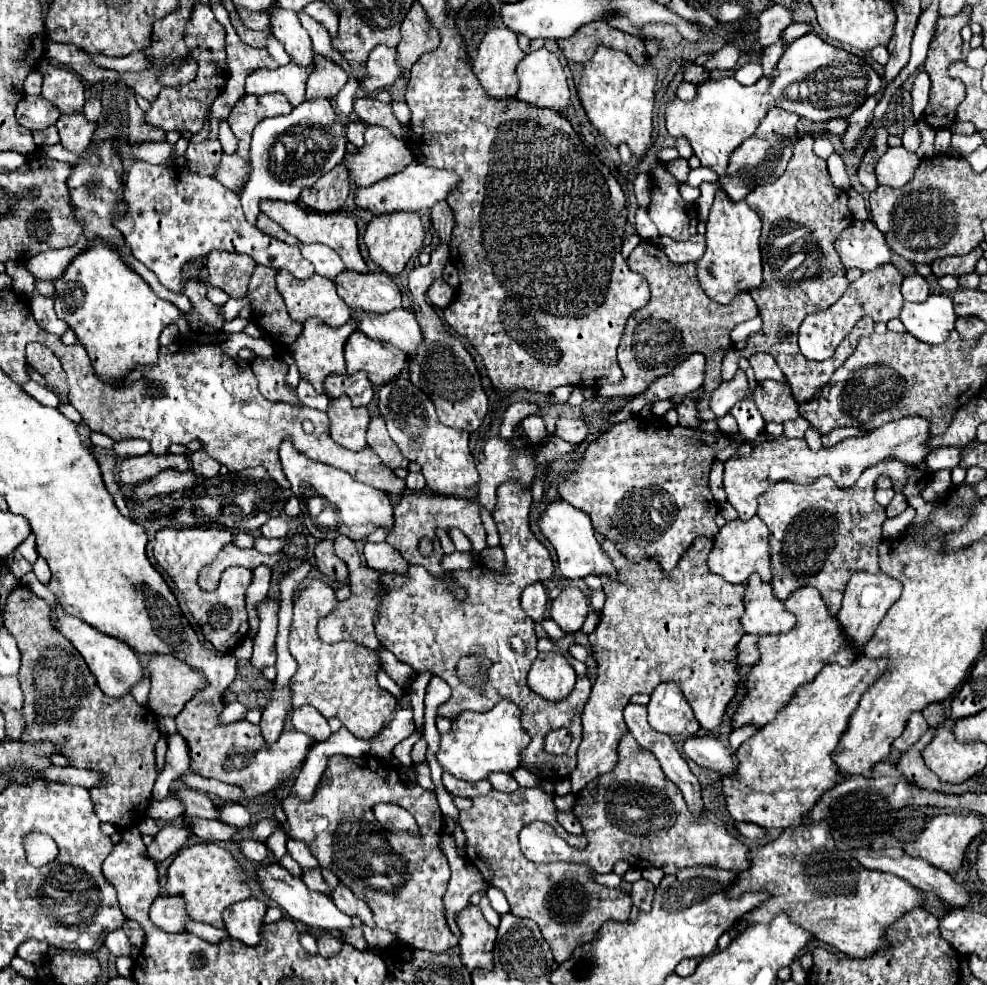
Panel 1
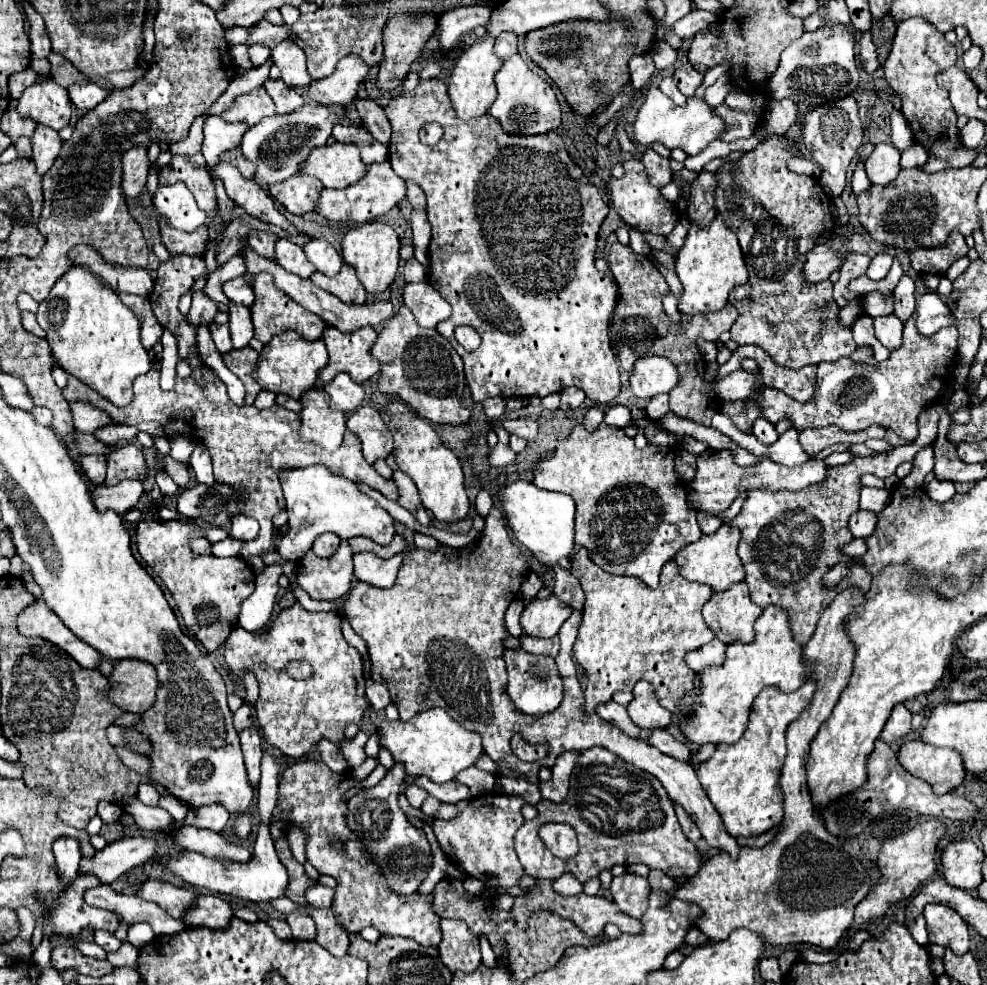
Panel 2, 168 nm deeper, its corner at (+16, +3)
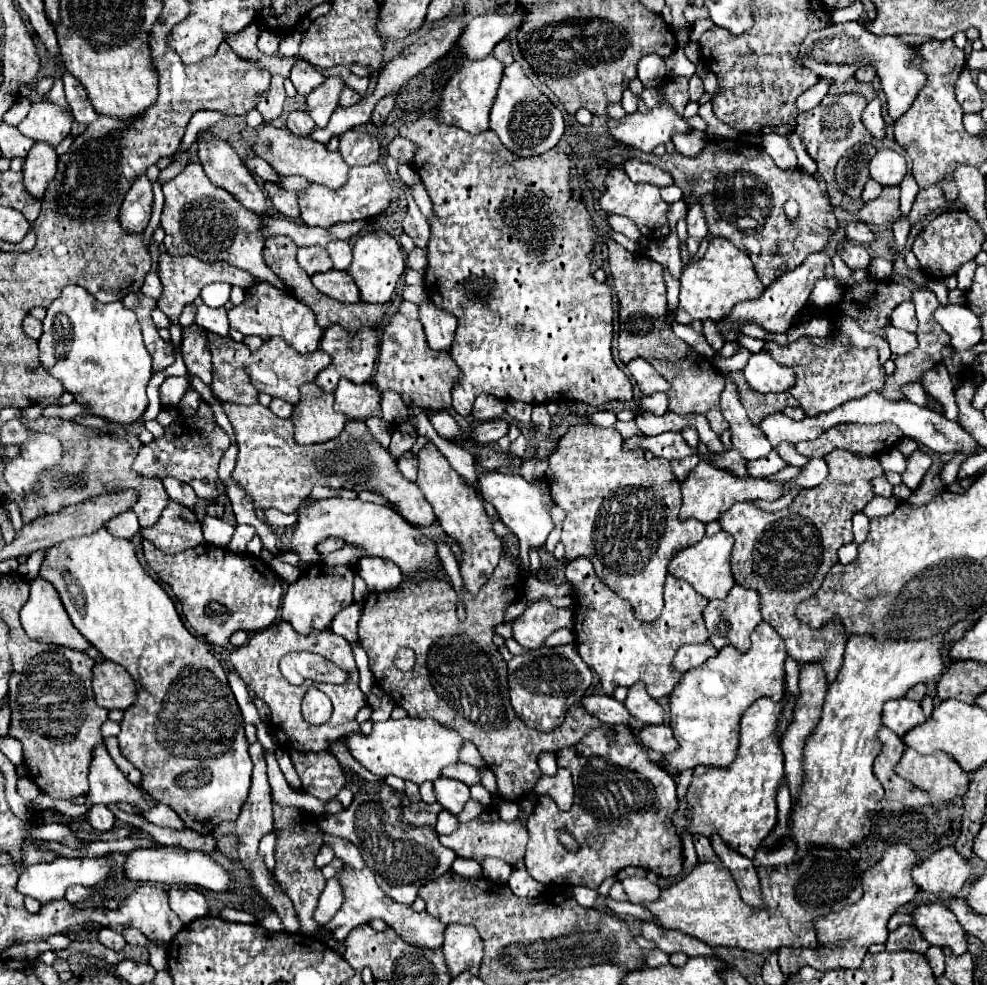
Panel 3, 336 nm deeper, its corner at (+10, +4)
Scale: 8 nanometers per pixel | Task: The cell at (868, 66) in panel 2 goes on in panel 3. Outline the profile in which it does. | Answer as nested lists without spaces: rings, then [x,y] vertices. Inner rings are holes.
[[[866,64],[866,66],[862,66],[862,68],[856,70],[854,78],[858,82],[872,82],[876,78],[876,68],[872,68],[872,64]]]

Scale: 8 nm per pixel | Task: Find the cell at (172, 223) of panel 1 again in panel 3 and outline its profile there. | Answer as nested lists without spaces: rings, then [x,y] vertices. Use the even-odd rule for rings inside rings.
[[[300,246],[296,252],[296,262],[310,276],[318,272],[328,272],[332,268],[326,250],[320,246]]]

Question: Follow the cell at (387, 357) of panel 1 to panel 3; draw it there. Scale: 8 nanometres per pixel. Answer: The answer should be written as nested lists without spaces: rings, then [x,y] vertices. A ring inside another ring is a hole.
[[[332,324],[330,328],[324,330],[324,336],[320,340],[320,348],[332,356],[332,364],[316,376],[316,384],[322,390],[334,392],[340,378],[348,378],[356,384],[368,382],[372,378],[376,356],[378,356],[378,332],[374,328],[360,328],[356,332],[348,332],[340,324]]]

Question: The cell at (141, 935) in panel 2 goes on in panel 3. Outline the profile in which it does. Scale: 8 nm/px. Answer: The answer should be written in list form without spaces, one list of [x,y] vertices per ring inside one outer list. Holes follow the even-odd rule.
[[[102,928],[100,932],[98,932],[98,942],[102,942],[106,948],[110,948],[110,950],[122,950],[128,942],[124,940],[124,936],[120,934],[120,932],[116,932],[116,930],[112,930],[112,928]]]

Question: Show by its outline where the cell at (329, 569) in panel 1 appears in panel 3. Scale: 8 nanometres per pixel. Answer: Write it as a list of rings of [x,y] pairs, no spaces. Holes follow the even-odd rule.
[[[312,564],[294,584],[288,586],[288,592],[282,602],[282,620],[290,622],[296,632],[310,632],[312,628],[328,628],[334,614],[352,604],[352,568],[328,568],[324,564]]]

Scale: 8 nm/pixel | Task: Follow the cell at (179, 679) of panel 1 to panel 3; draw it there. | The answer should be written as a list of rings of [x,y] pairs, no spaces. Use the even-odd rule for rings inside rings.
[[[104,660],[94,664],[94,696],[106,710],[128,710],[136,702],[138,690],[132,676],[116,662]]]

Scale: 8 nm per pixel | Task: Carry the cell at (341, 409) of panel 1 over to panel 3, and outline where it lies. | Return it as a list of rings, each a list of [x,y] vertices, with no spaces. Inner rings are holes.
[[[314,382],[300,388],[300,402],[294,408],[294,440],[298,444],[322,444],[338,438],[344,430],[346,416],[332,408],[334,394],[324,392]]]

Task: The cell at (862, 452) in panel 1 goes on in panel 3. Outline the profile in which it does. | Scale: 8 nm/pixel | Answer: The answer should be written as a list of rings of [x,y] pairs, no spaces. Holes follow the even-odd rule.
[[[700,444],[698,446],[698,456],[700,456],[700,464],[688,474],[688,478],[682,482],[682,508],[680,508],[680,518],[696,518],[700,522],[710,522],[710,520],[718,520],[726,510],[730,510],[736,502],[744,502],[744,500],[778,500],[784,492],[788,492],[792,488],[792,480],[788,482],[774,482],[774,480],[766,480],[766,478],[738,478],[728,470],[716,468],[710,462],[710,450]]]

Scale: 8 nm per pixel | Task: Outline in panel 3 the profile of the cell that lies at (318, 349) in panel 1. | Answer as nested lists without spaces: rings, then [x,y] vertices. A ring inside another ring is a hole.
[[[270,338],[266,340],[258,352],[250,356],[246,362],[246,368],[250,372],[250,380],[256,386],[258,392],[266,392],[272,398],[282,398],[290,404],[298,404],[300,400],[300,386],[306,382],[314,382],[318,372],[324,370],[330,364],[330,354],[326,356],[324,350],[316,350],[310,354],[300,354],[292,346],[288,346],[282,338]]]

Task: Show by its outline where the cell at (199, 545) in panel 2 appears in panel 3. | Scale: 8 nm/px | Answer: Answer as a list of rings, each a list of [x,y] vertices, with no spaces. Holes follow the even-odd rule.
[[[174,500],[168,502],[154,526],[142,530],[142,536],[152,540],[154,546],[166,554],[178,554],[204,542],[196,514]]]

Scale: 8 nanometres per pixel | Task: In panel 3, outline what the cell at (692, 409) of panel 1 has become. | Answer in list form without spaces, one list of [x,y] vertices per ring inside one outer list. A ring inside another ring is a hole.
[[[656,392],[652,396],[644,396],[640,402],[640,410],[648,410],[654,416],[662,416],[668,410],[668,396],[664,392]]]

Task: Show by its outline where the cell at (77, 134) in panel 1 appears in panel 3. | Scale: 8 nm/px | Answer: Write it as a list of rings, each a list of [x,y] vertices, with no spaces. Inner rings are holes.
[[[36,142],[32,146],[32,150],[26,156],[24,162],[24,186],[26,190],[36,196],[42,198],[46,184],[54,178],[56,174],[56,162],[58,162],[58,154],[56,148],[46,144],[46,142]]]

